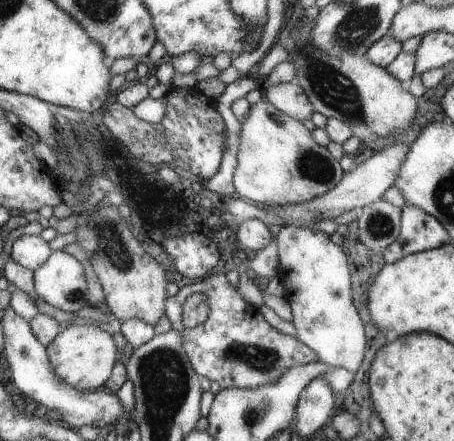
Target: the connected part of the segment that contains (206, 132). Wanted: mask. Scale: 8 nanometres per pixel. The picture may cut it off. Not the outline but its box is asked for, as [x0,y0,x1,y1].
[104,86,226,179]

